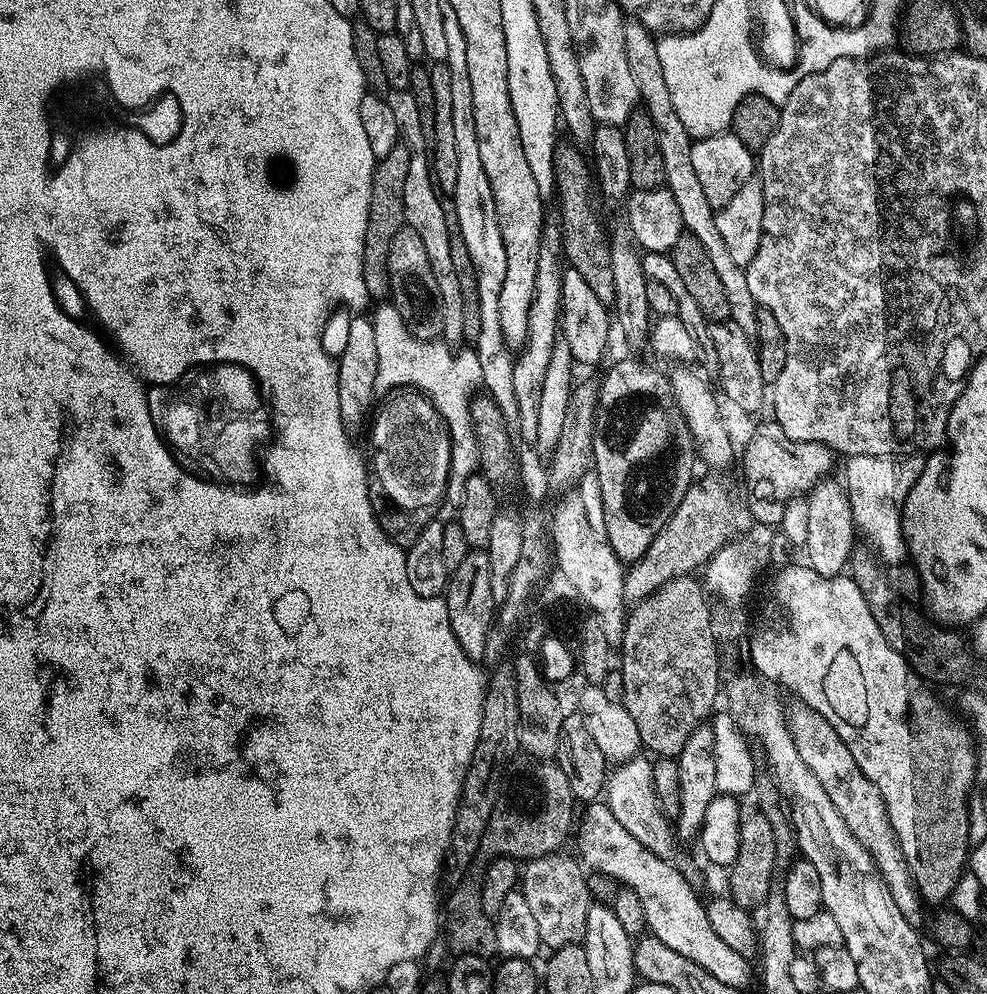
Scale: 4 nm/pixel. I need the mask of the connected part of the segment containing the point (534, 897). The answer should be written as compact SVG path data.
M549 854L529 859L525 863L528 865L523 865L522 868L522 891L526 903L534 913L541 945L548 950L555 950L567 944L579 944L583 941L586 934L586 916L590 907L588 880L584 877L585 869L575 859L572 861L570 857L560 855L564 854Z

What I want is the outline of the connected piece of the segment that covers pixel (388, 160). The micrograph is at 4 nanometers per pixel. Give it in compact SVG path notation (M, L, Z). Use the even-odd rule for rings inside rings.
M401 142L394 146L394 150L390 150L390 154L386 154L386 158L377 160L376 169L372 171L370 192L373 193L373 198L370 200L368 221L366 222L366 238L364 239L364 277L366 278L366 290L368 291L369 297L376 302L387 301L392 294L390 290L390 274L388 273L390 242L394 242L394 234L398 234L398 230L405 227L402 193L404 187L406 187L406 173L409 170L410 150L407 144Z

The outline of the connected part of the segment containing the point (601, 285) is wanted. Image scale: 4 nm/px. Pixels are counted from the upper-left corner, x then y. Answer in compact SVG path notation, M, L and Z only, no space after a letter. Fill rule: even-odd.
M568 138L557 139L554 146L554 193L555 203L560 203L561 238L563 240L563 259L567 267L578 270L580 277L594 290L597 298L611 305L615 298L613 263L611 250L613 241L608 240L608 232L592 205L592 186L594 190L594 172L590 160L583 156L581 145Z

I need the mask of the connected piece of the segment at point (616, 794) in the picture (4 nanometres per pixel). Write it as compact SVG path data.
M647 755L633 756L631 760L619 765L606 781L606 803L614 816L625 826L647 850L664 860L675 861L678 836L673 821L660 806L660 799L654 786L653 761Z

